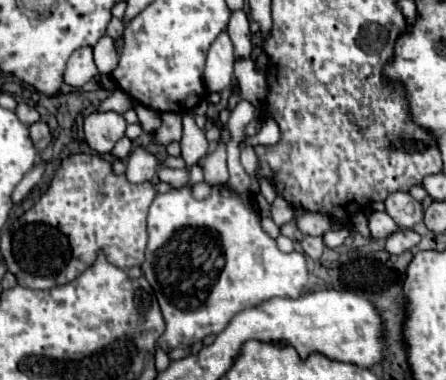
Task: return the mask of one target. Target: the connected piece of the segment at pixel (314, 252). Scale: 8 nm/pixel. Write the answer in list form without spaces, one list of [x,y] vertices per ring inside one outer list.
[[[306,235],[306,237],[302,239],[302,249],[304,249],[304,253],[306,253],[308,257],[312,257],[312,259],[320,259],[324,247],[326,247],[326,245],[324,245],[324,239],[322,239],[322,237],[310,237],[310,235]]]

